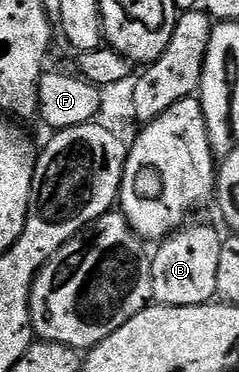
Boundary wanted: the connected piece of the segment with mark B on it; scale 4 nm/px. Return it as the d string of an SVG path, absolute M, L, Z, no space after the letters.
M193 223L185 224L184 228L177 229L171 237L159 242L158 248L160 249L151 254L152 259L152 301L158 305L169 305L170 307L194 307L195 305L209 304L217 296L218 289L218 265L219 265L219 253L222 242L221 235L215 233L208 225L192 225Z

